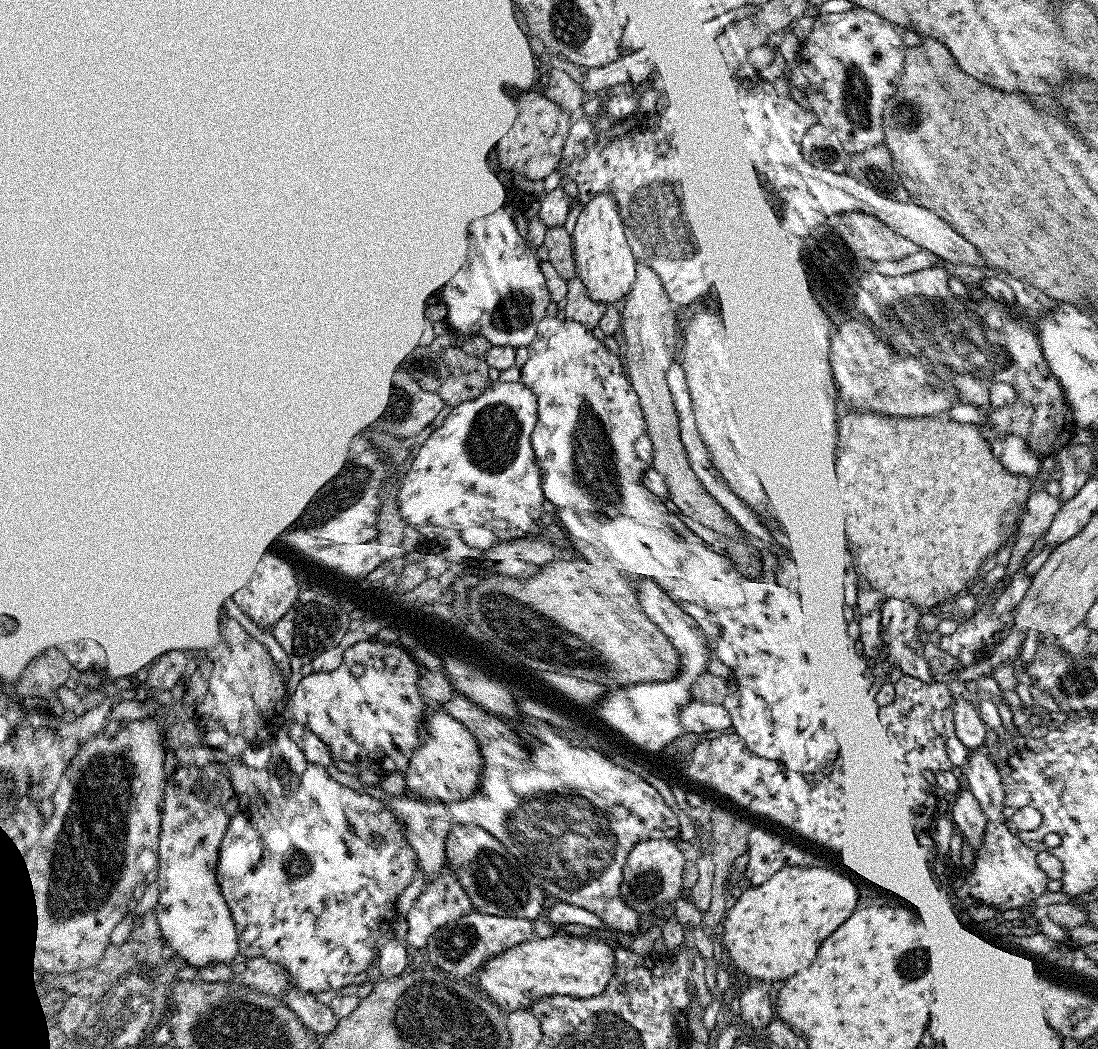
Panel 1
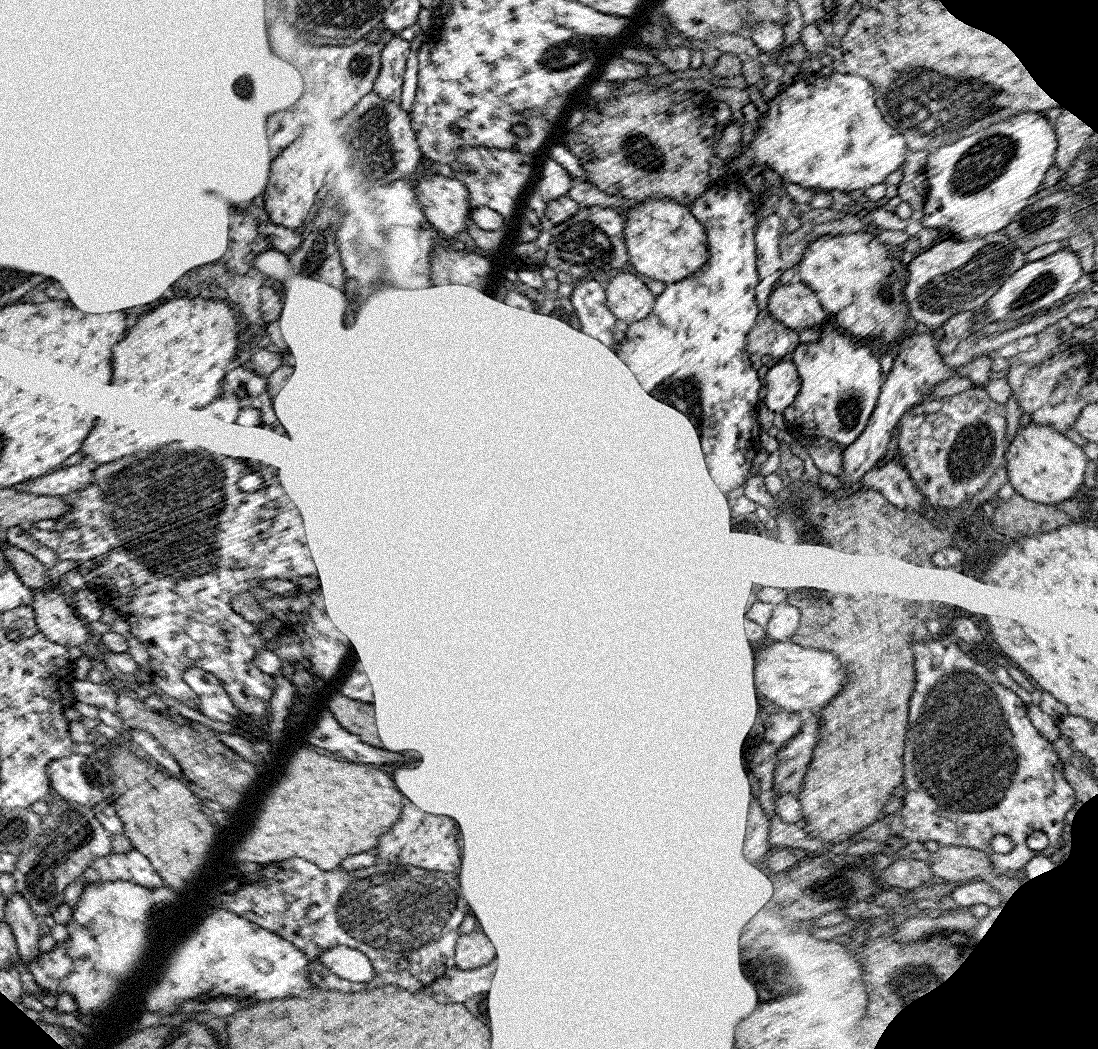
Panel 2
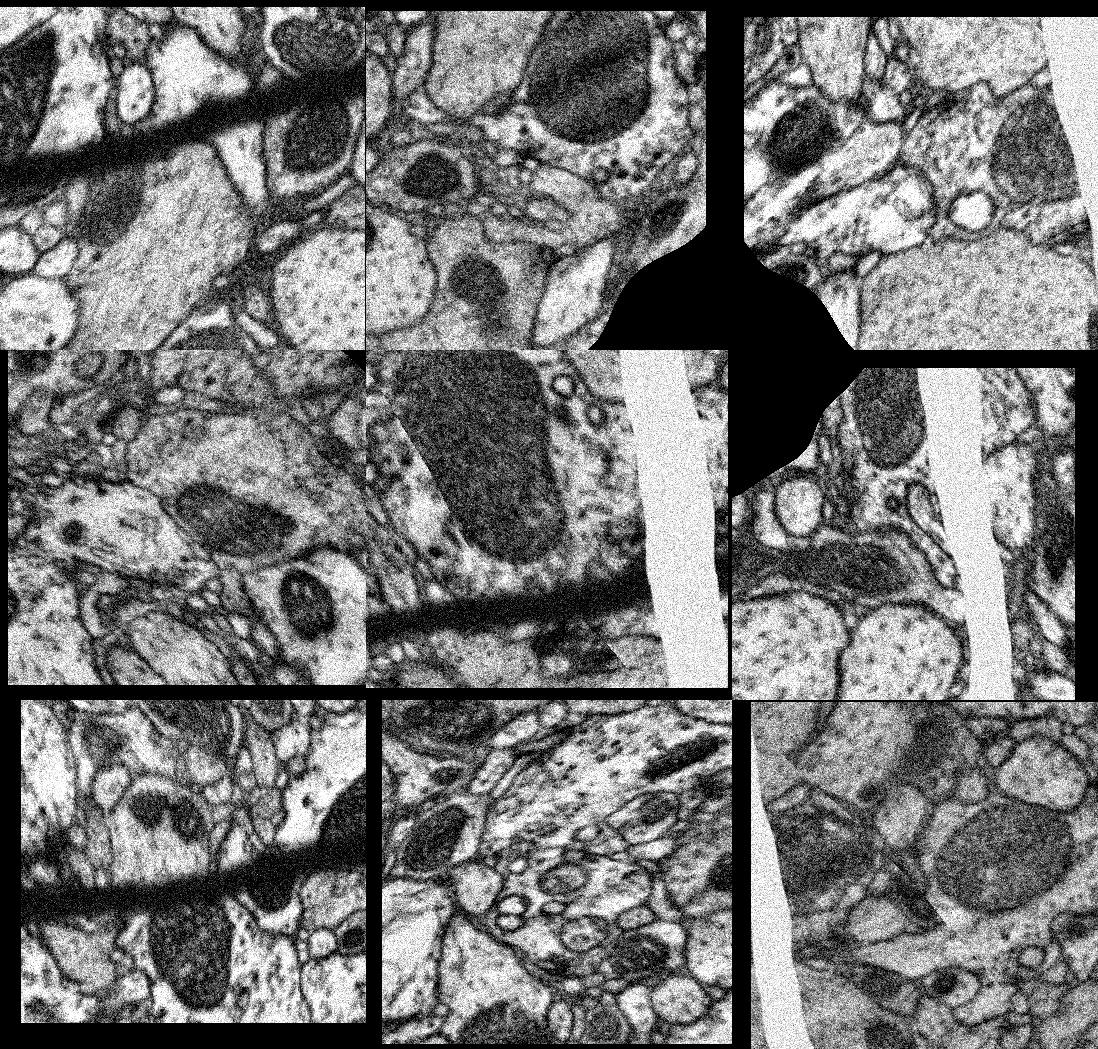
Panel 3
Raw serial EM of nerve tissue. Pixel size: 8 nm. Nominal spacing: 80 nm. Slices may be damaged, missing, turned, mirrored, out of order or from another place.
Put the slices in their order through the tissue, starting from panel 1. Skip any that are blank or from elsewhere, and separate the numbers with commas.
1, 2, 3

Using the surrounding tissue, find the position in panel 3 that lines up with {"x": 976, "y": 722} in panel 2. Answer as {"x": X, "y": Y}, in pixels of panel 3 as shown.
{"x": 613, "y": 58}

